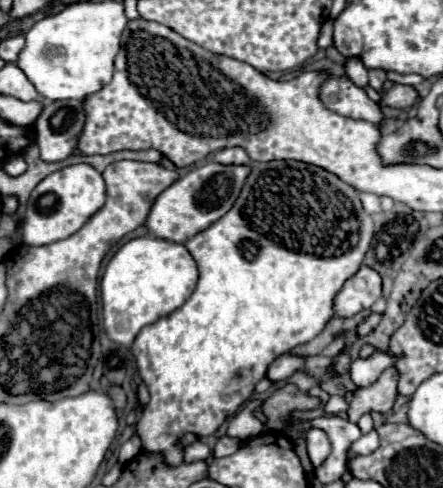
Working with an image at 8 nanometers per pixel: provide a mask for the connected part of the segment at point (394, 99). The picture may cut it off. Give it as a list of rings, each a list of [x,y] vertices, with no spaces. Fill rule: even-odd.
[[[396,84],[388,94],[382,96],[382,106],[392,106],[392,108],[410,108],[418,100],[418,90],[414,86],[404,86]]]

